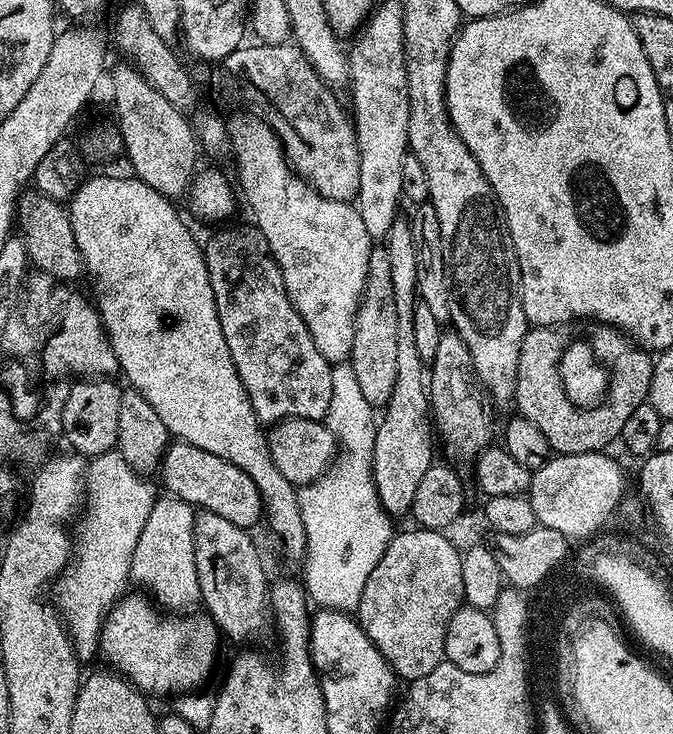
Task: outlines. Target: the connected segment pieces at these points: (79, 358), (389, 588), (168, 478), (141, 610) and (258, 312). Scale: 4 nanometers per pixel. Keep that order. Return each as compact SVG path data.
M58 282L56 285L56 294L52 292L54 296L54 306L52 308L58 308L56 312L60 314L60 320L62 320L62 330L58 334L58 338L54 337L54 340L50 340L50 378L61 379L73 377L72 374L82 374L78 376L85 376L88 378L112 378L120 372L120 363L118 358L114 354L114 350L110 346L108 341L108 335L104 333L104 324L100 320L100 314L97 311L95 305L88 299L88 301L78 292L74 292L69 285Z
M422 527L415 531L393 535L386 554L370 570L354 613L370 642L404 682L422 678L445 663L448 623L464 600L461 549L456 549L443 531Z
M183 442L169 443L160 462L158 476L164 479L167 491L179 500L191 504L193 509L222 514L226 522L234 522L234 526L255 529L255 524L262 520L260 491L246 470L238 470L226 458L218 458L218 454L210 454L206 450L198 450L198 446L190 446Z
M130 595L120 596L103 619L98 652L104 655L105 665L149 697L192 694L203 689L200 687L212 676L222 641L215 621L203 611L193 616L165 614L147 595Z
M251 223L236 224L233 228L222 227L226 226L217 227L220 229L208 241L203 241L204 261L210 274L210 290L214 290L218 322L222 322L222 334L226 334L230 358L234 358L238 378L242 386L246 386L254 414L264 426L290 418L323 421L330 406L333 365L322 358L318 346L314 346L314 338L310 338L310 330L306 330L306 322L302 322L298 310L294 310L282 282L282 270L273 258L262 230Z

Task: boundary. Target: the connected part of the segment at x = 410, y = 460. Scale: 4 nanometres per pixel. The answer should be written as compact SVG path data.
M397 218L394 226L390 226L390 230L382 246L390 258L390 279L392 279L394 286L394 306L398 313L398 378L394 382L394 390L390 394L387 404L383 405L382 412L384 412L384 417L381 415L376 425L376 437L374 438L374 446L372 447L372 476L375 478L375 488L377 494L379 494L381 507L388 511L389 515L398 516L398 514L402 513L405 515L411 509L414 492L418 488L418 483L421 482L423 475L426 474L426 470L434 462L434 456L432 456L432 436L434 440L434 428L430 423L430 405L428 402L428 389L426 387L426 361L418 358L418 350L414 342L414 310L418 303L418 297L416 295L416 287L418 286L418 258L414 254L414 234L412 233L411 223L407 219Z

